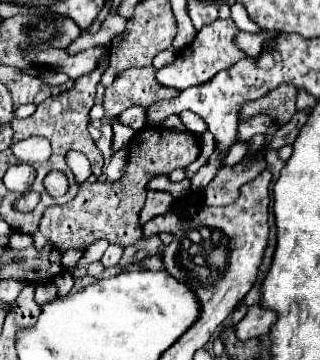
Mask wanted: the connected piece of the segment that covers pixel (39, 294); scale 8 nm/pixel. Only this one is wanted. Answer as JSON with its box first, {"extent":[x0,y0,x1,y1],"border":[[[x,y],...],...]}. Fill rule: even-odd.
{"extent":[35,282,57,306],"border":[[[47,282],[47,284],[37,284],[35,290],[35,300],[39,306],[43,306],[45,302],[57,298],[57,284],[55,282]]]}

